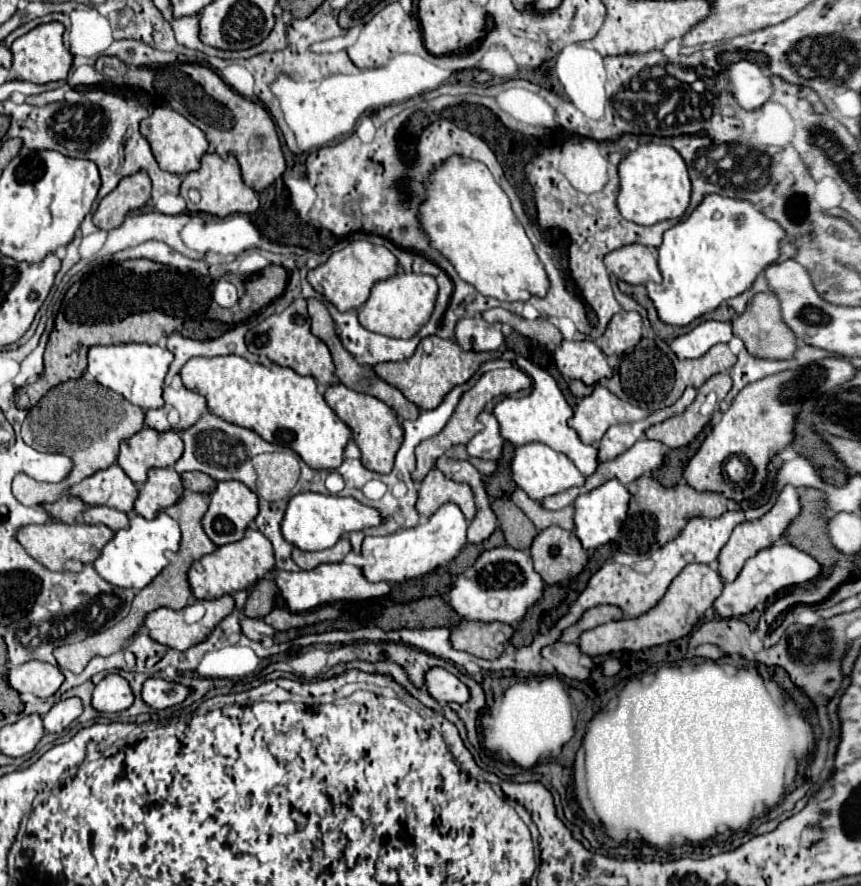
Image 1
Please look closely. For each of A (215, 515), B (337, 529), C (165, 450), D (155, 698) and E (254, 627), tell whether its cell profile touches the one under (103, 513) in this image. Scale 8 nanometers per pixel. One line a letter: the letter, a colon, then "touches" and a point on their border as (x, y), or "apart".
A: apart
B: apart
C: apart
D: apart
E: apart

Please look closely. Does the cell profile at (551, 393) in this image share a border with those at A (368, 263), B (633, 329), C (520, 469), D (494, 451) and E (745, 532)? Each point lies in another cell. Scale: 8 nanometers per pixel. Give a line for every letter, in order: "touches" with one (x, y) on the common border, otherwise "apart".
A: apart
B: apart
C: touches (558, 452)
D: touches (499, 426)
E: apart

